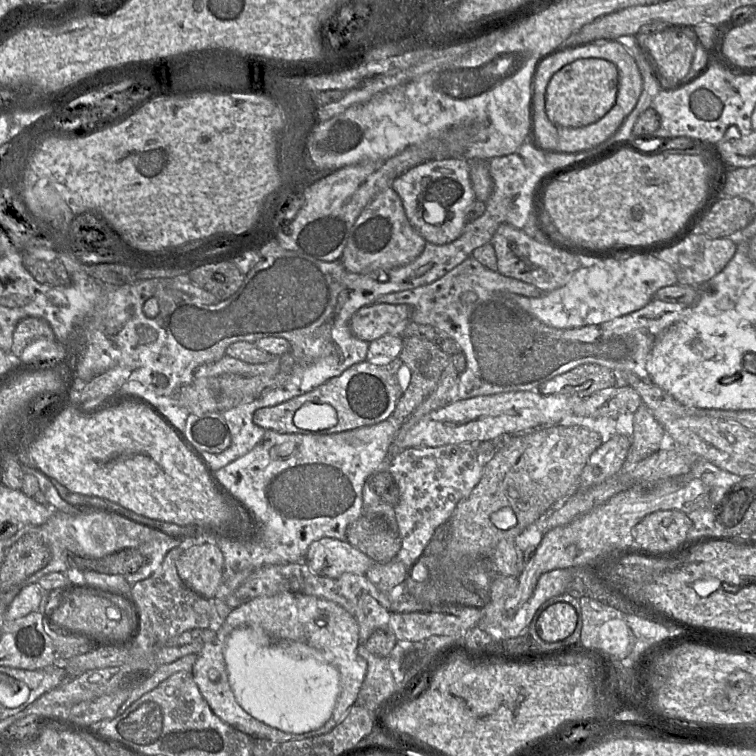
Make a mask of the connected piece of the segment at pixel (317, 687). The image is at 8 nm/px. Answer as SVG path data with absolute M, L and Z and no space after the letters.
M257 626L238 627L230 632L225 642L224 660L229 684L238 704L257 720L291 734L308 733L330 719L335 721L337 711L338 716L344 715L343 721L355 705L368 672L364 658L358 656L356 660L353 642L352 656L349 650L340 668L343 670L340 679L347 680L349 696L345 696L343 681L338 679L335 702L337 669L325 662L318 650L300 642L278 642Z

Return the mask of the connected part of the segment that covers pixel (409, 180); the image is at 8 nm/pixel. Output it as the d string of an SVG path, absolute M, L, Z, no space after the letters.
M447 158L421 163L397 177L392 188L399 195L405 214L415 230L433 244L454 241L468 223L468 209L475 194L469 173L469 161Z

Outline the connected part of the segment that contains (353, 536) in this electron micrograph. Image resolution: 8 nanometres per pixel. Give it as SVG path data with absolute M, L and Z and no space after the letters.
M365 514L348 526L345 541L380 563L396 559L401 548L393 525L383 518Z

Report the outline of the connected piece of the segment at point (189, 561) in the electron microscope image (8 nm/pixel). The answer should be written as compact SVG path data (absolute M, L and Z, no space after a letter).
M214 543L191 545L177 559L183 582L201 597L214 600L223 582L224 557Z

